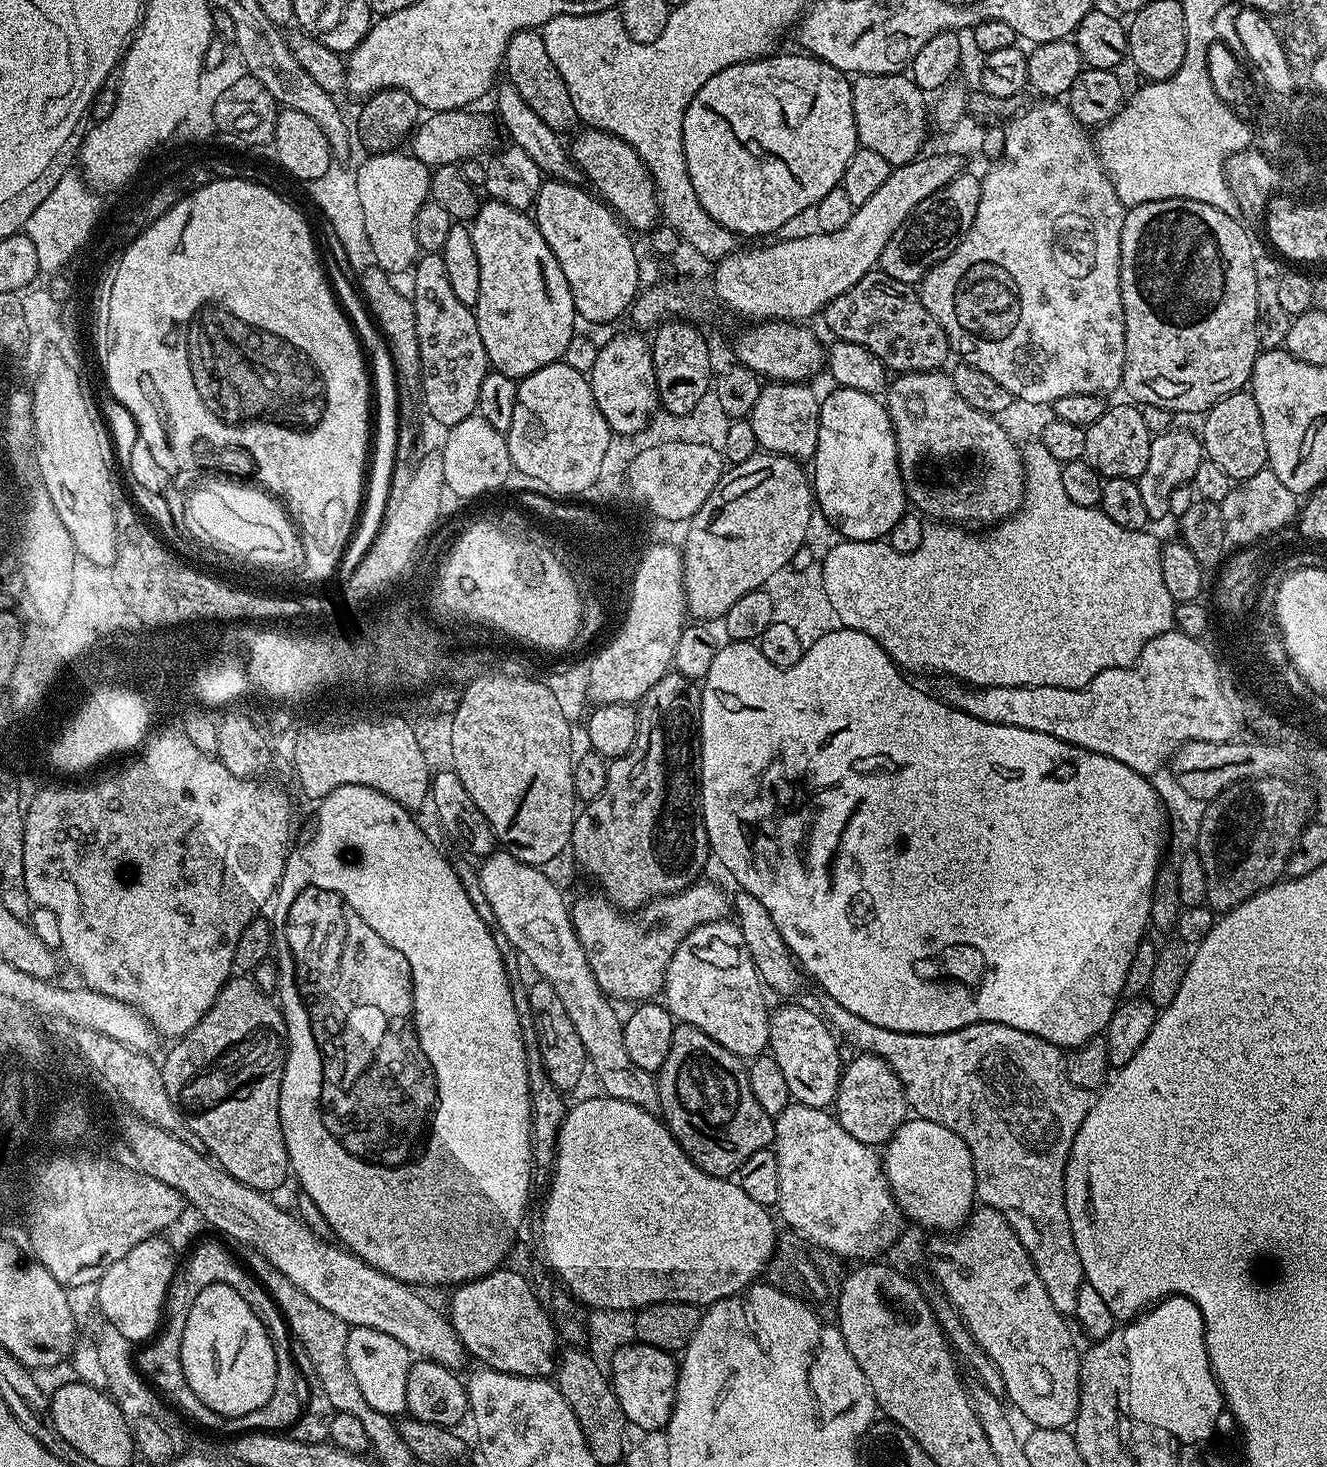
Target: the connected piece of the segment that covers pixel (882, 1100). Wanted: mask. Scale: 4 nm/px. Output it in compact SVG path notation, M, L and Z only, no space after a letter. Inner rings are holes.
M867 1054L853 1055L843 1065L840 1073L840 1085L836 1091L834 1115L842 1130L850 1138L869 1146L887 1145L892 1135L902 1126L909 1115L908 1099L904 1096L898 1074L882 1058Z

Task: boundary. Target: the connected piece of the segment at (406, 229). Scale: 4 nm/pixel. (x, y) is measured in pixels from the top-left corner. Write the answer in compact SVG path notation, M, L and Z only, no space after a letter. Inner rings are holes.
M427 167L396 168L392 176L376 176L372 180L372 192L376 200L362 199L362 218L366 222L365 238L368 239L368 252L373 256L375 267L389 274L407 273L421 255L414 234L414 218L418 210L429 199Z

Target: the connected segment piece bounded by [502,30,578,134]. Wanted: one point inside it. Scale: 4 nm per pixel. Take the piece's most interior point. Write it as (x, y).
(530, 71)

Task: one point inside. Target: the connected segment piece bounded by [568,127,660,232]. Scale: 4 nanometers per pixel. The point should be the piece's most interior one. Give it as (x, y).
(614, 170)

